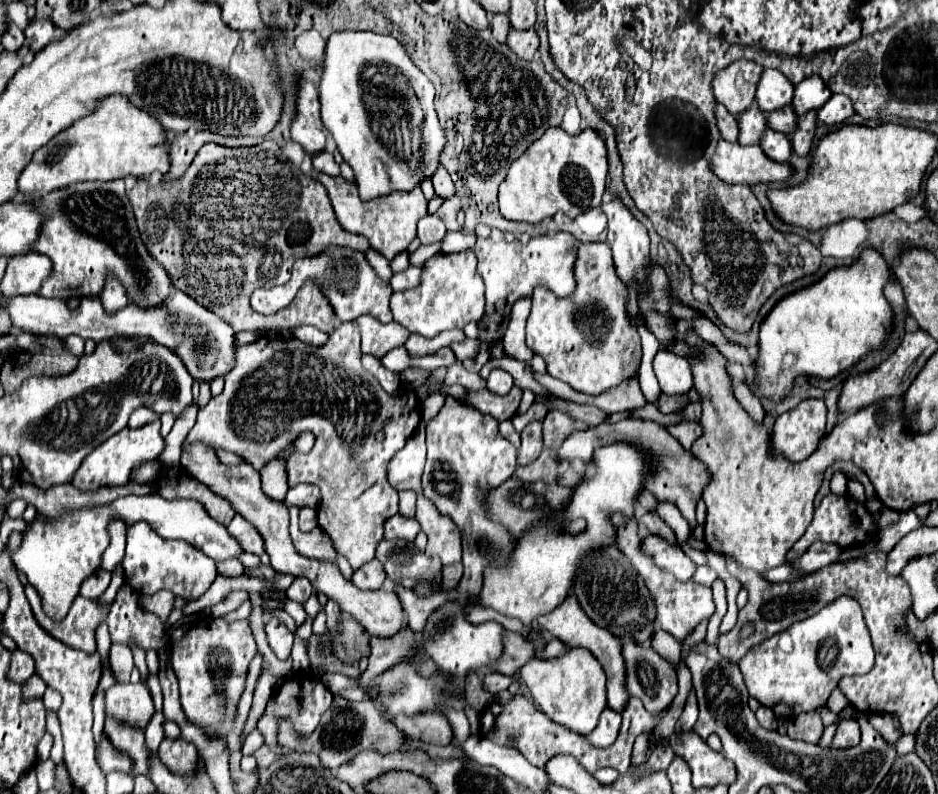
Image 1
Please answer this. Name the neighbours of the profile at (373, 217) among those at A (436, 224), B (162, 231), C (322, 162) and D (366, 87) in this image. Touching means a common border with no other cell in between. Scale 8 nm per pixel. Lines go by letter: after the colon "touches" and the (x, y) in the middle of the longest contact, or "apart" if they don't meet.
A: touches (417, 224)
B: touches (334, 212)
C: touches (326, 173)
D: touches (381, 196)

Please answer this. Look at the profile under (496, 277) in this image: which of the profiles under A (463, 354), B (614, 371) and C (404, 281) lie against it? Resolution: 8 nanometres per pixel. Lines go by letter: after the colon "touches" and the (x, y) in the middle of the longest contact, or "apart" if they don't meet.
A: touches (475, 352)
B: touches (553, 291)
C: apart

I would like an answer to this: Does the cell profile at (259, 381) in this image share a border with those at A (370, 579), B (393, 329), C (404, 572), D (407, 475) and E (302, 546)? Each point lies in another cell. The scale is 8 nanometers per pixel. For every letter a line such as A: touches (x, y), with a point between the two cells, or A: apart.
A: touches (363, 565)
B: touches (360, 336)
C: touches (376, 547)
D: touches (388, 463)
E: touches (327, 539)

